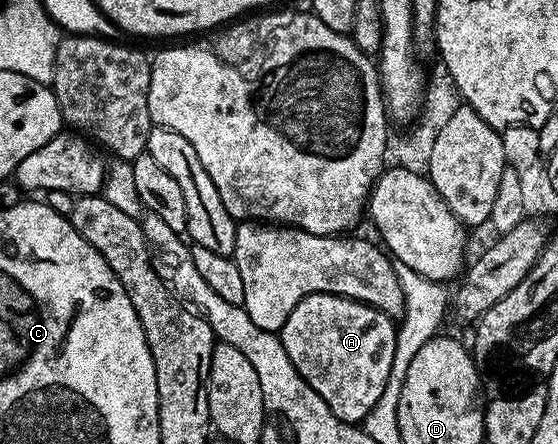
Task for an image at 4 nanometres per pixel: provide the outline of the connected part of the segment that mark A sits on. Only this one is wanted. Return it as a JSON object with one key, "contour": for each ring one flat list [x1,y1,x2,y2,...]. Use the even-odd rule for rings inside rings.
{"contour":[[308,294,287,316,283,328,279,331,283,348,287,348,287,356,291,356,291,364,323,396,327,408,335,412,335,416,344,422,364,423,365,417,375,408,375,400,383,396,383,388,387,388,387,376,391,376,391,360,395,360,395,340,397,326,394,319,387,317,366,302,356,302,353,298,344,298,342,294]]}

